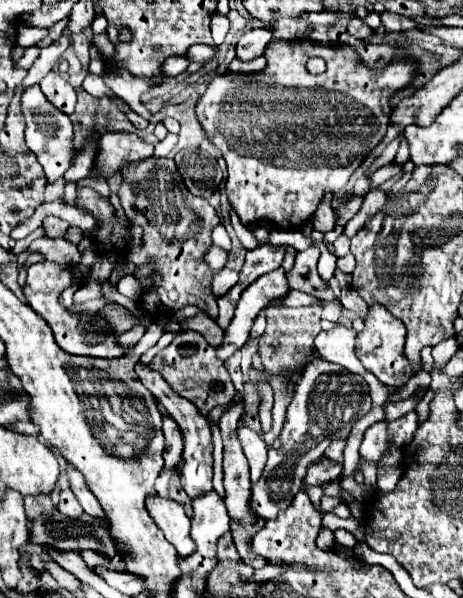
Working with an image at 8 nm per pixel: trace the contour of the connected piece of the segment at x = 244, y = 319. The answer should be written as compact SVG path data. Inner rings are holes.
M275 269L271 273L261 275L257 281L253 281L241 293L241 299L235 309L235 317L233 317L231 325L225 329L227 335L225 335L221 349L217 349L217 357L221 361L225 361L239 347L243 347L257 313L263 307L267 307L271 299L279 299L279 297L287 295L287 291L289 291L289 285L285 285L285 269Z

